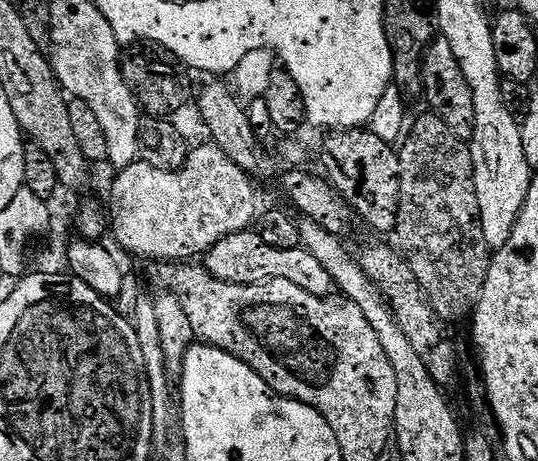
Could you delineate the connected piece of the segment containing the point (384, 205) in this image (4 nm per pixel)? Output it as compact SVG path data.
M366 128L333 131L325 138L322 164L333 189L374 231L393 233L400 202L400 158L395 147Z

